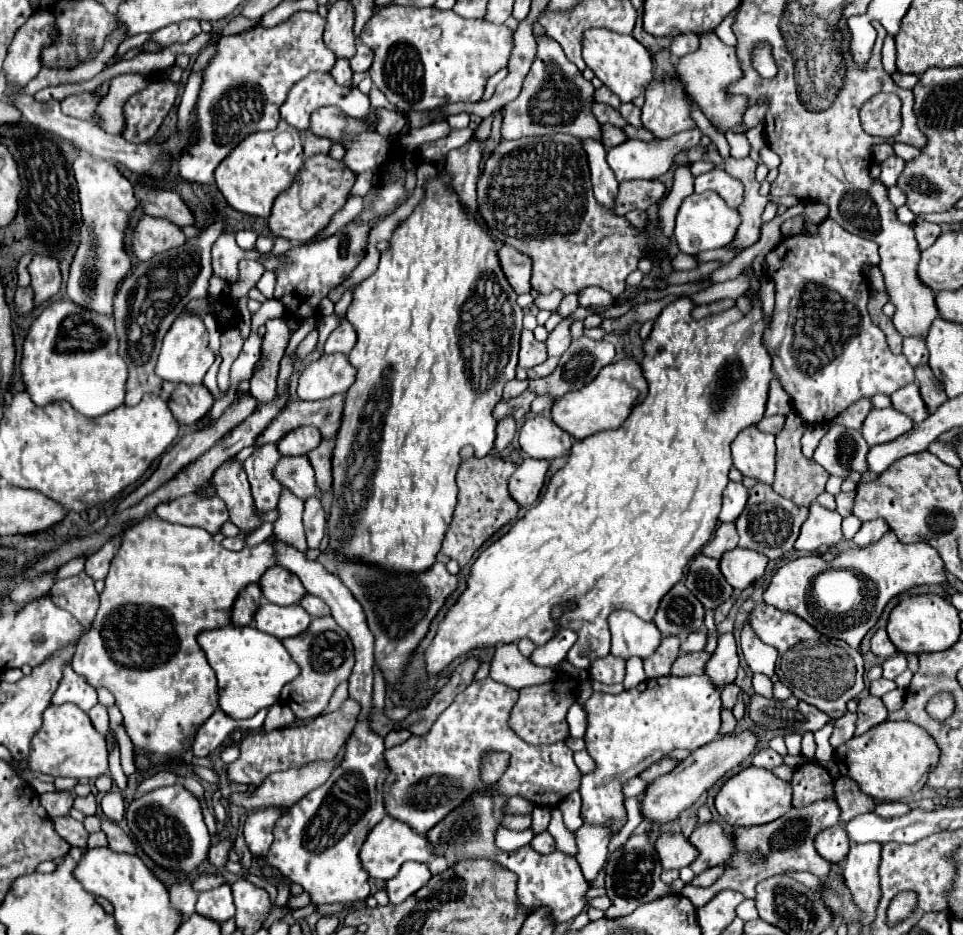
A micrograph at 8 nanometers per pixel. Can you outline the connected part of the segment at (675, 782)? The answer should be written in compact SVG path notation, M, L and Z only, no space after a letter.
M745 729L741 733L719 735L715 741L703 745L703 749L691 751L691 755L679 761L671 773L661 775L647 787L641 801L641 811L645 819L657 821L657 823L667 823L667 821L677 819L679 813L691 807L701 797L701 793L705 793L717 779L721 779L729 769L737 767L743 759L753 755L757 749L757 743L759 743L759 737L753 731Z

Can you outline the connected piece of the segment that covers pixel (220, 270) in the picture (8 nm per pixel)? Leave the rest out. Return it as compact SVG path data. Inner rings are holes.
M223 233L211 249L211 259L213 259L213 273L219 275L227 284L233 285L239 281L239 261L243 257L249 257L251 253L239 249L235 243L233 233Z

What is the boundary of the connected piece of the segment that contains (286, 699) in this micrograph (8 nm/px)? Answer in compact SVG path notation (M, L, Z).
M313 617L305 633L285 639L283 645L291 659L301 667L301 673L281 689L279 701L289 705L297 719L313 719L327 707L337 685L351 675L355 663L351 639L335 621L331 621L331 617Z

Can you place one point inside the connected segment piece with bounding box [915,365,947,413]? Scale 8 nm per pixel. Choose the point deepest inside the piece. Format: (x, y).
(932, 393)

